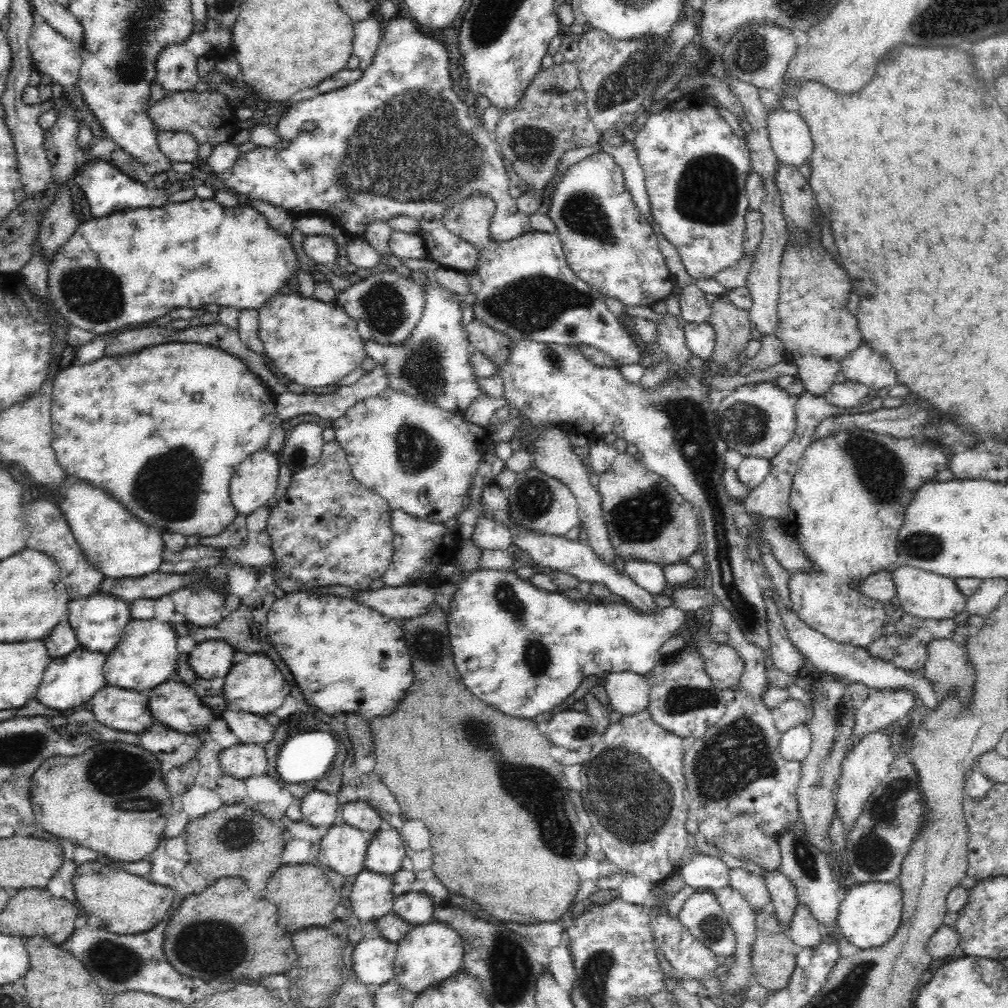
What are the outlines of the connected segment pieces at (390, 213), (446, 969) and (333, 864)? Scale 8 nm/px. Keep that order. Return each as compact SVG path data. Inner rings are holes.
M398 17L391 18L387 22L383 22L383 35L381 38L379 56L374 58L372 65L368 67L352 84L339 88L338 90L327 92L316 98L308 100L295 101L292 100L290 106L282 106L284 114L281 114L280 123L276 130L280 138L288 141L288 148L278 152L271 148L255 148L251 152L240 153L238 160L232 165L232 168L222 173L222 182L226 188L230 188L233 192L240 196L244 202L251 203L253 198L264 200L274 206L280 206L297 218L302 215L312 214L320 216L330 216L334 224L342 227L345 234L348 236L360 236L363 238L365 224L373 220L386 221L397 214L412 216L418 222L417 234L423 238L427 254L430 255L432 261L437 262L440 267L445 269L453 269L454 271L472 273L479 268L480 251L478 247L472 243L466 242L459 236L450 232L444 225L444 214L446 210L460 202L466 200L470 196L486 196L492 199L495 204L491 221L489 222L489 237L494 242L508 242L512 238L521 237L523 234L528 234L532 231L529 216L522 212L517 207L517 200L514 199L509 188L515 180L509 173L509 165L500 154L500 145L496 142L496 137L488 134L481 129L481 124L475 122L473 113L471 113L468 105L460 99L460 96L452 89L452 78L450 77L450 57L446 44L433 35L428 35L425 30L422 30L413 20L408 18Z
M436 921L416 925L396 946L394 978L410 992L422 992L463 971L463 943L460 935L450 925Z
M338 821L327 827L321 838L319 854L334 872L354 878L364 868L363 860L373 832Z

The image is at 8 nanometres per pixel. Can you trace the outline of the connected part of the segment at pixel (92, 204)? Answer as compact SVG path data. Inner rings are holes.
M91 159L76 168L71 178L74 186L84 194L93 218L106 218L116 212L136 209L155 209L169 202L168 194L162 188L146 188L112 163L110 159Z

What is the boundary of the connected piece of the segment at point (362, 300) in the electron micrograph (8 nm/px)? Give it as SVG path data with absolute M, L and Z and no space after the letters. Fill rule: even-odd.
M389 268L385 272L370 274L337 293L336 301L355 321L365 322L372 328L377 343L402 342L420 320L425 298L421 283Z

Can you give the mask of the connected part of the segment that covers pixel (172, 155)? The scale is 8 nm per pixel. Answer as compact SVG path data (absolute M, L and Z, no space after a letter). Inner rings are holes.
M160 131L157 145L164 156L174 162L190 162L198 159L199 142L186 132Z

